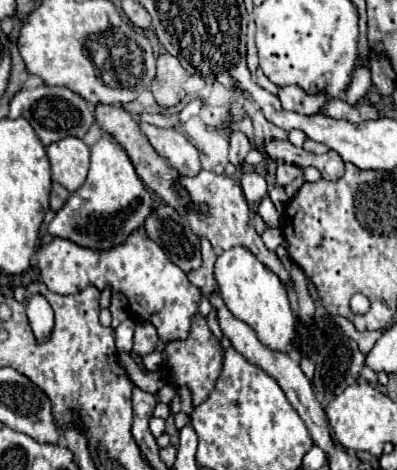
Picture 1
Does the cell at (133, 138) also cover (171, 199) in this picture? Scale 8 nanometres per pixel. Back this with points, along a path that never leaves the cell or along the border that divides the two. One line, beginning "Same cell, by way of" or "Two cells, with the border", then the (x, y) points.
Same cell, by way of (142, 170)

